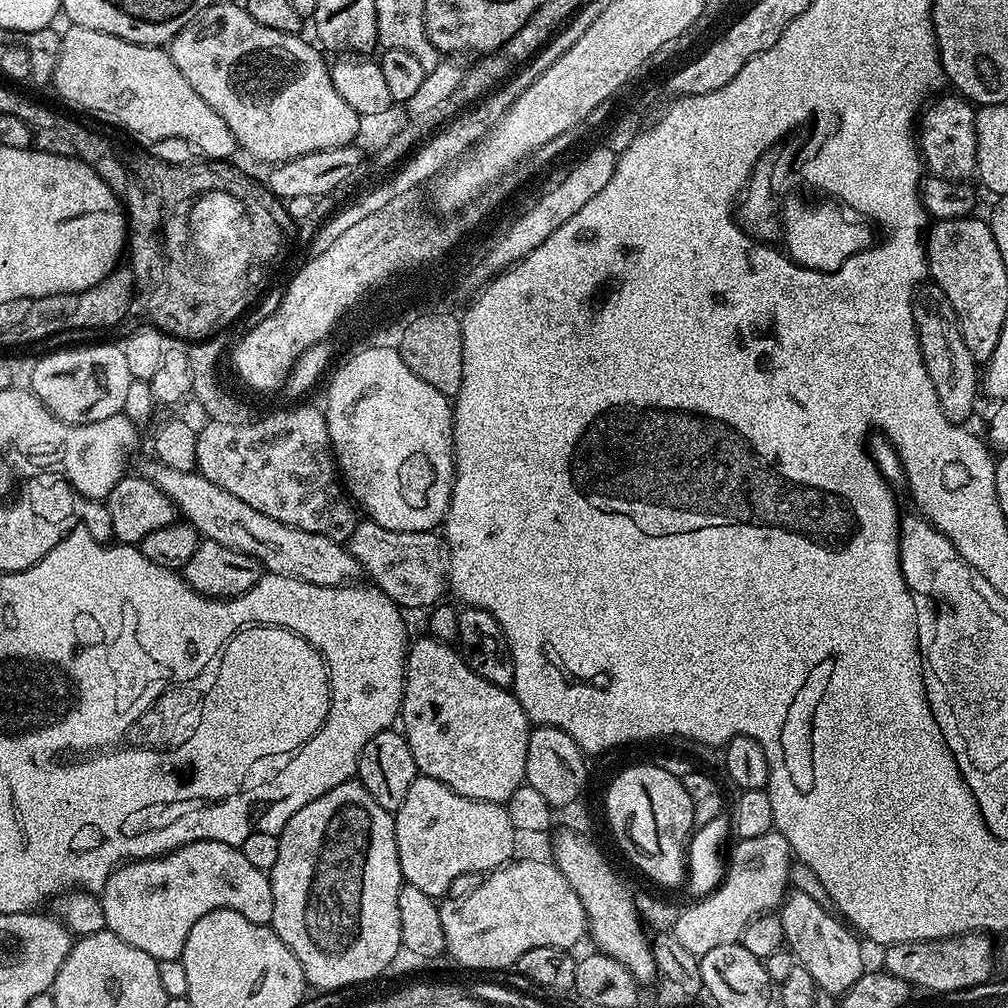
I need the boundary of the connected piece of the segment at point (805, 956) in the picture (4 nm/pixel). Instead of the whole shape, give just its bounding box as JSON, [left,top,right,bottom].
[778,891,864,994]

